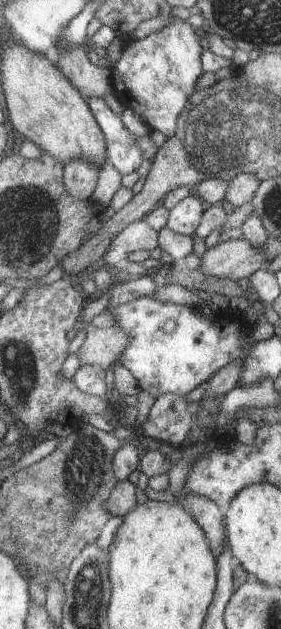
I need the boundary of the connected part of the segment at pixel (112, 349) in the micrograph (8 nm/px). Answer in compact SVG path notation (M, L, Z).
M103 327L87 329L87 337L79 347L77 355L81 357L83 367L103 367L105 371L119 363L121 355L129 347L129 335L121 327Z

